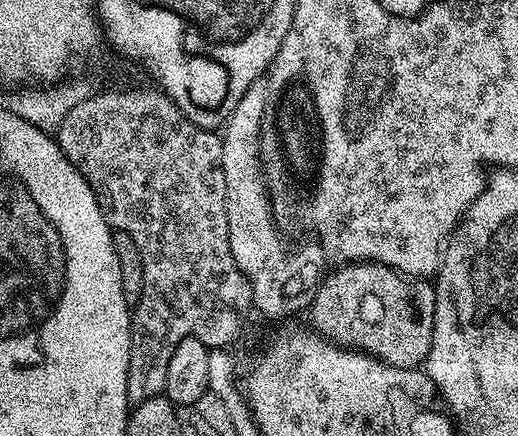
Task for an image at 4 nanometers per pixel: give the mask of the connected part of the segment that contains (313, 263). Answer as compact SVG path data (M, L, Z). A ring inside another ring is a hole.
M258 79L250 86L250 90L246 90L246 94L242 94L238 106L234 106L227 124L222 128L222 174L226 174L226 218L230 222L230 254L234 254L238 270L242 270L242 274L250 282L253 309L272 320L283 321L285 318L295 317L292 315L303 308L304 311L311 309L314 294L318 294L320 283L326 275L326 257L319 242L287 248L279 230L276 229L274 204L264 178L264 166L260 163L260 127L264 121L267 101L267 83L263 79Z

